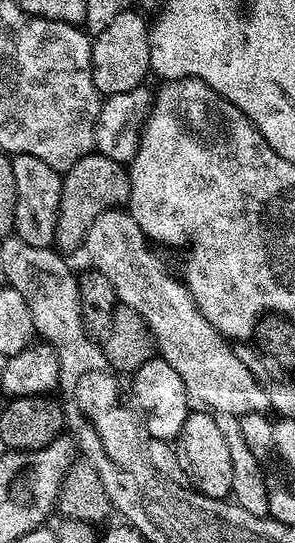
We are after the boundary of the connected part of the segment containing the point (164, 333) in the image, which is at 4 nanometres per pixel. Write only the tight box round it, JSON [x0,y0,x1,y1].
[86,208,271,418]

